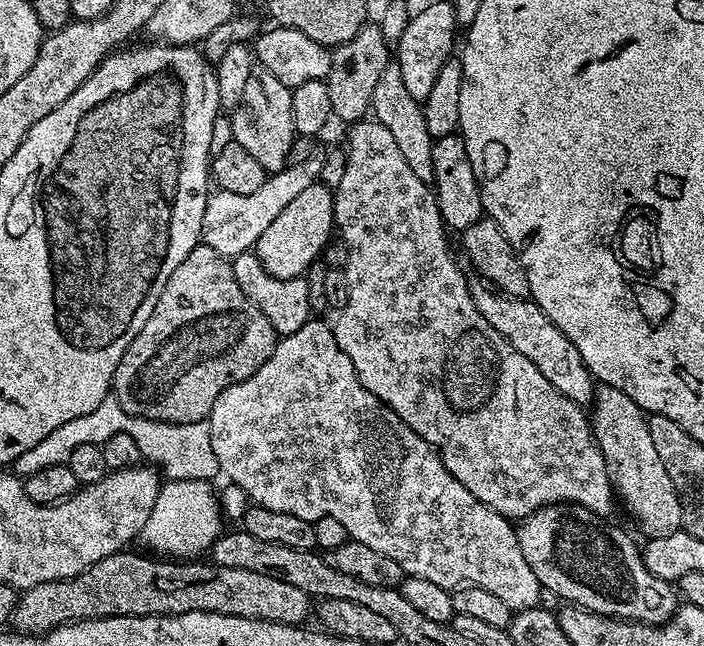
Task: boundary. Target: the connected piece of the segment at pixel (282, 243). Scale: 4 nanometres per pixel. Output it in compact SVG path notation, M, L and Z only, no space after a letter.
M319 182L306 186L298 198L293 198L290 206L262 230L262 238L258 238L255 253L262 265L274 278L294 278L304 276L307 268L315 260L321 259L329 240L334 236L336 204L333 189Z

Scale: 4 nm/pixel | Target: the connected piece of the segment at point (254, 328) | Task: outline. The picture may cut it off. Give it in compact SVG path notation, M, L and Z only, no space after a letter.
M201 242L186 254L186 258L182 258L174 274L166 278L166 286L162 286L162 294L158 294L154 314L150 314L150 318L146 318L146 326L134 334L134 342L126 346L126 354L122 354L122 362L118 362L114 370L111 391L122 410L147 420L171 424L207 420L214 410L214 402L218 402L218 394L257 372L262 362L270 358L277 339L266 314L262 314L262 310L242 294L234 278L231 259Z

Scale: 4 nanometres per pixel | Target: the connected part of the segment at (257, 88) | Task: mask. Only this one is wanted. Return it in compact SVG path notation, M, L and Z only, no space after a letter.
M257 67L246 78L242 98L230 112L232 116L231 139L238 146L242 146L242 150L248 151L268 174L281 172L289 163L288 152L296 136L294 118L290 118L291 97L292 89L278 82L274 74L270 74L262 67Z

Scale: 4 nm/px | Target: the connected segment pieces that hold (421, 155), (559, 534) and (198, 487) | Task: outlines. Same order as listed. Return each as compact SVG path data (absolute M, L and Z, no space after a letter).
M395 60L389 62L382 68L378 80L372 89L369 111L373 119L386 127L393 135L394 142L397 143L398 150L402 153L402 158L415 175L423 182L430 184L433 178L433 154L432 145L434 138L426 130L426 122L421 103L410 97L406 86L403 85L401 68Z
M548 504L534 514L525 516L516 528L522 555L530 562L534 578L538 578L545 593L553 592L564 602L576 604L603 616L617 616L619 620L639 620L646 624L664 624L676 613L678 592L669 581L654 578L646 570L641 549L616 524L607 524L605 517L577 504Z
M168 480L160 489L139 539L145 540L153 553L168 558L196 558L199 552L207 553L226 528L218 492L212 486L207 480Z

